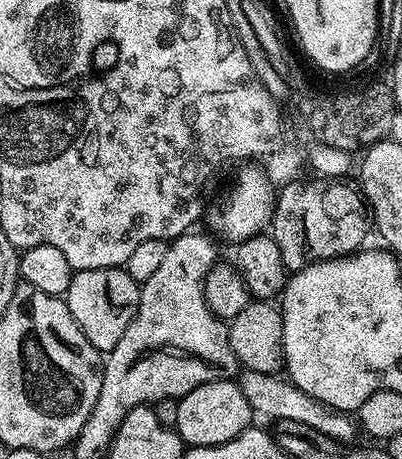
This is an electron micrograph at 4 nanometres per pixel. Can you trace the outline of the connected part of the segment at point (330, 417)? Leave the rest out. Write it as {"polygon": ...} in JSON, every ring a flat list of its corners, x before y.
{"polygon":[[244,369,236,377,239,390,243,390,243,398,247,398,247,406,251,406,251,410,258,417,266,416,270,422,278,420,286,420,287,422,303,422,303,426,311,426,311,430,319,430,319,434,327,434,327,438,332,440,340,440,349,442,353,435,358,435,359,428,355,423,352,415,344,412,338,412,336,408,328,408,327,405,319,403,315,398,311,398,303,390,299,390,299,386,295,386,293,381,281,374,272,372,260,372,259,370]]}

